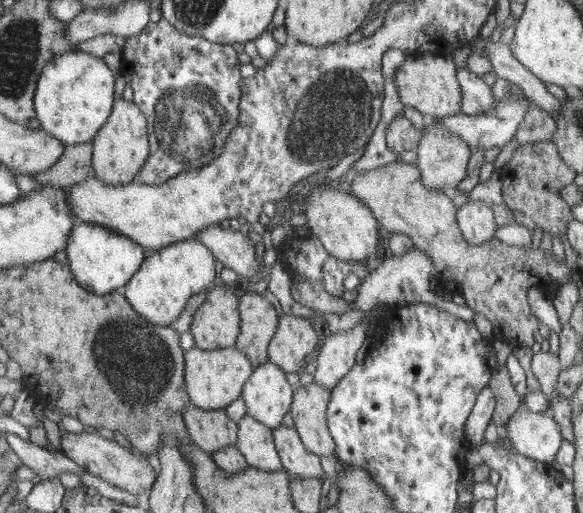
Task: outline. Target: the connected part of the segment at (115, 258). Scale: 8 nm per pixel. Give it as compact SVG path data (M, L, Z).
M79 222L70 232L66 256L78 283L88 292L107 295L124 290L145 262L144 247L138 241L93 222Z

